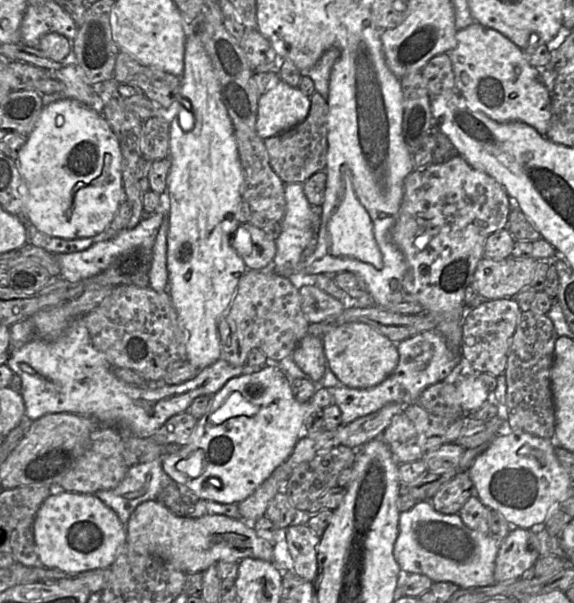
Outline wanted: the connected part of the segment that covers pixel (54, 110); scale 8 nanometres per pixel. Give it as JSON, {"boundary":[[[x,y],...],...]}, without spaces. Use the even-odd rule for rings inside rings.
{"boundary":[[[61,99],[42,108],[16,163],[26,187],[27,218],[47,235],[93,237],[107,228],[124,201],[118,139],[102,114],[76,100]]]}

